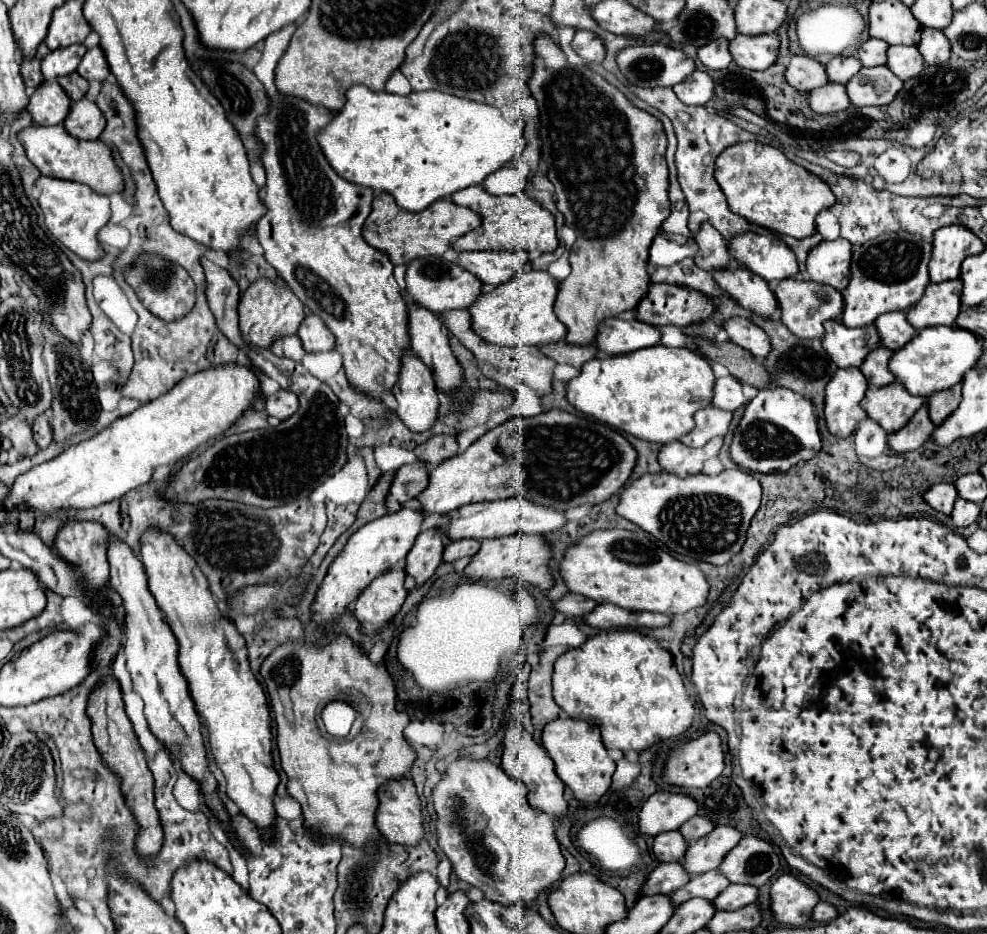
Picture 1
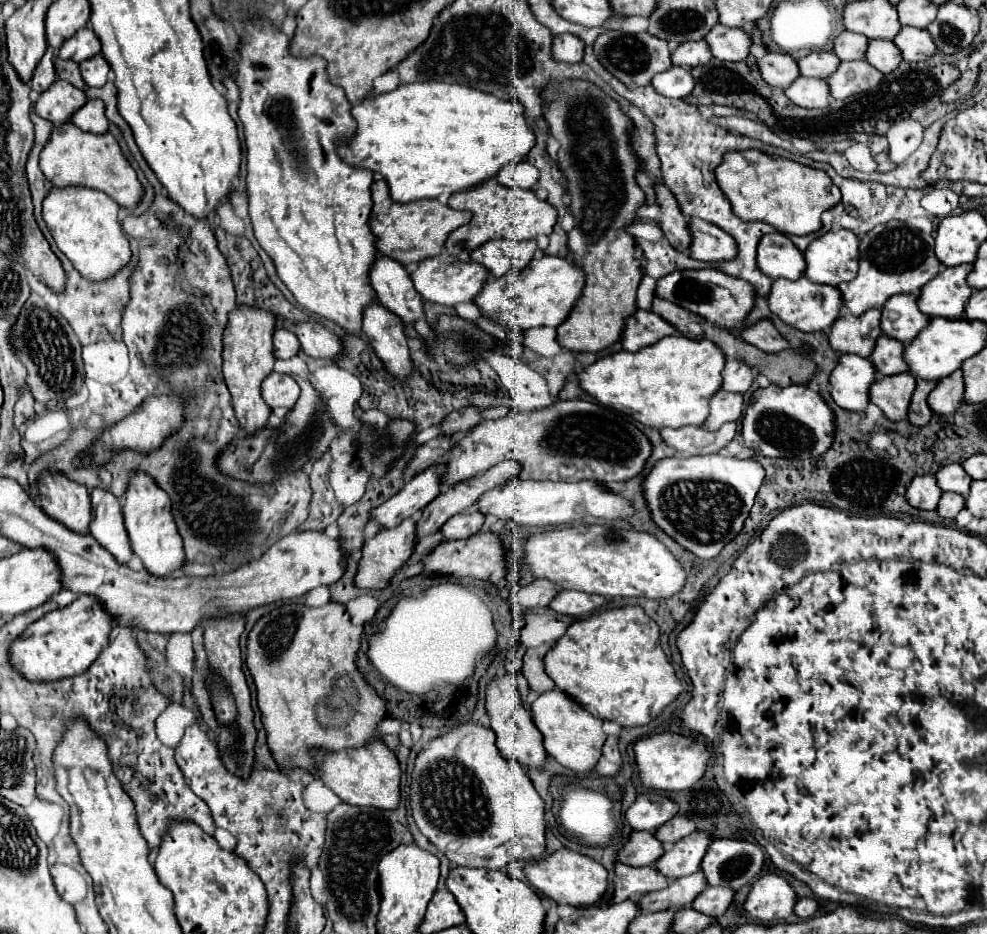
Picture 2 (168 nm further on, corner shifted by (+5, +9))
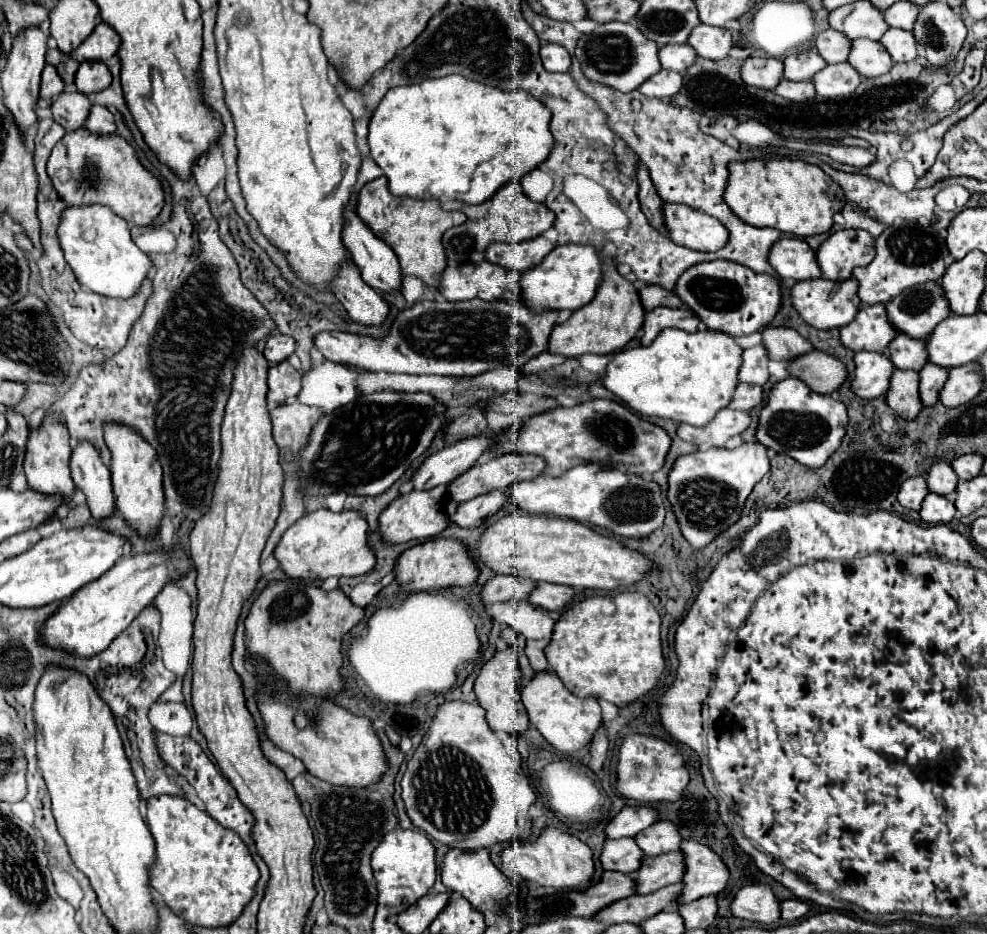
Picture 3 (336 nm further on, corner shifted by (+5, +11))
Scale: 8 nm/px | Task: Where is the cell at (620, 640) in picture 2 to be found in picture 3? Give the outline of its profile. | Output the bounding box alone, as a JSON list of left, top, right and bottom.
[545,592,665,708]

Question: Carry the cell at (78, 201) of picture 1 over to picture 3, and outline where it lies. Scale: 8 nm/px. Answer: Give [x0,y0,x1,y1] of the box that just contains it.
[57,204,151,298]

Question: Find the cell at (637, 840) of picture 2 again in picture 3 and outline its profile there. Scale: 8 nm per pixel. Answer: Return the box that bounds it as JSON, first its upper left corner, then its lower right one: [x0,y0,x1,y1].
[601,838,643,874]

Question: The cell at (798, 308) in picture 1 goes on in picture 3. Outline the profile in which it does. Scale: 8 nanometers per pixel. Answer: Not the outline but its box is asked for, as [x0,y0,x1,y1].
[789,278,861,330]

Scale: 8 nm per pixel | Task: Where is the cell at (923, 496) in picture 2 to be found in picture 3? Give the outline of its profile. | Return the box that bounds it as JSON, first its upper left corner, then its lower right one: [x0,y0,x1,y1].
[897,476,929,510]

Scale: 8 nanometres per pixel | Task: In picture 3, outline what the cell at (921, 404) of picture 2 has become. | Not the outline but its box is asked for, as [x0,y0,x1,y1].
[919,364,947,406]

